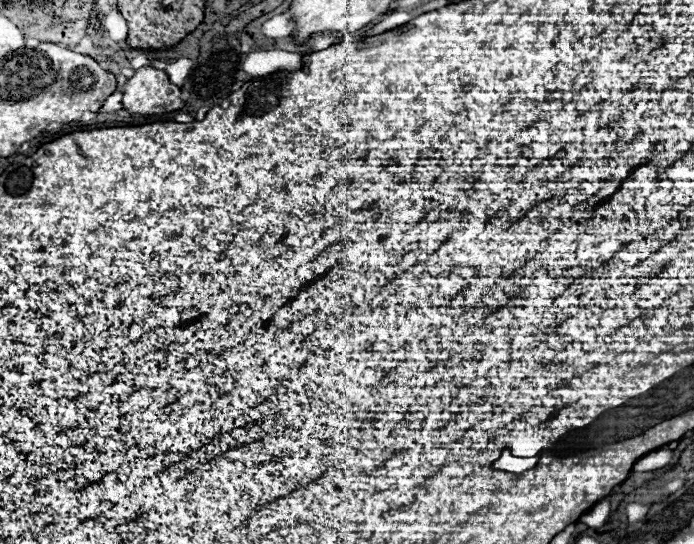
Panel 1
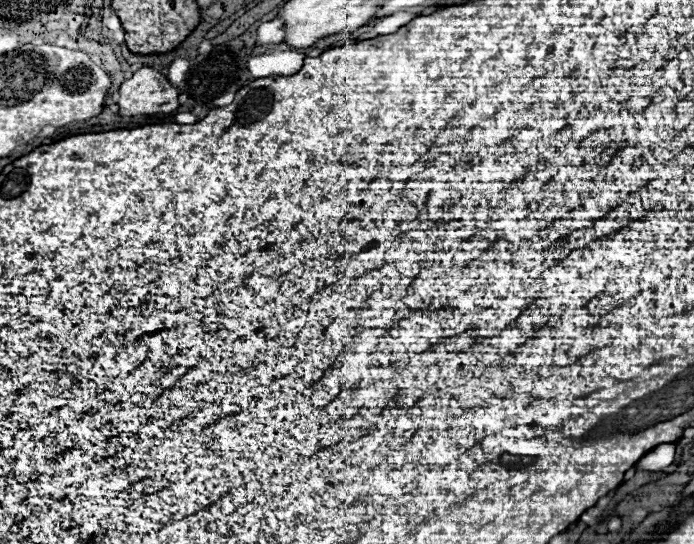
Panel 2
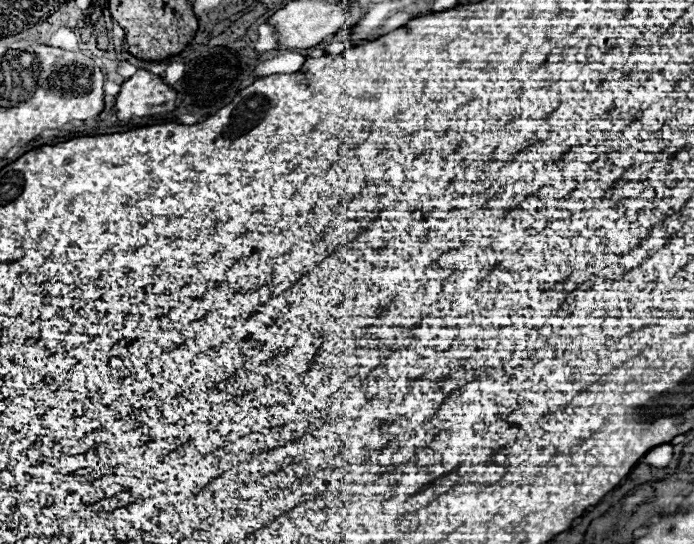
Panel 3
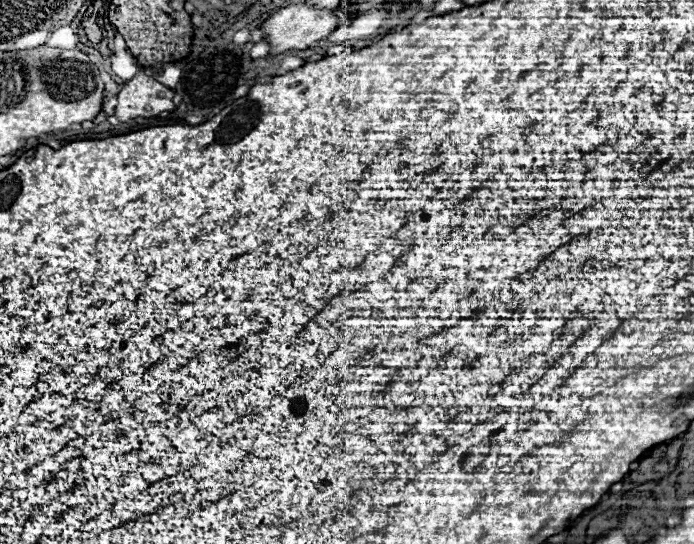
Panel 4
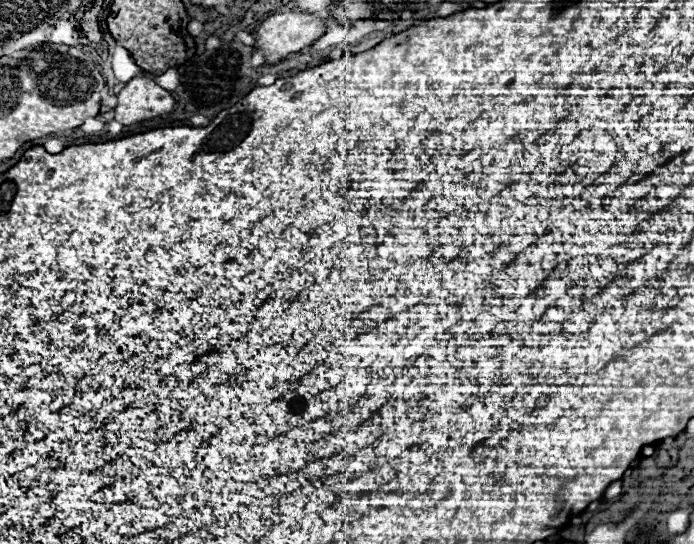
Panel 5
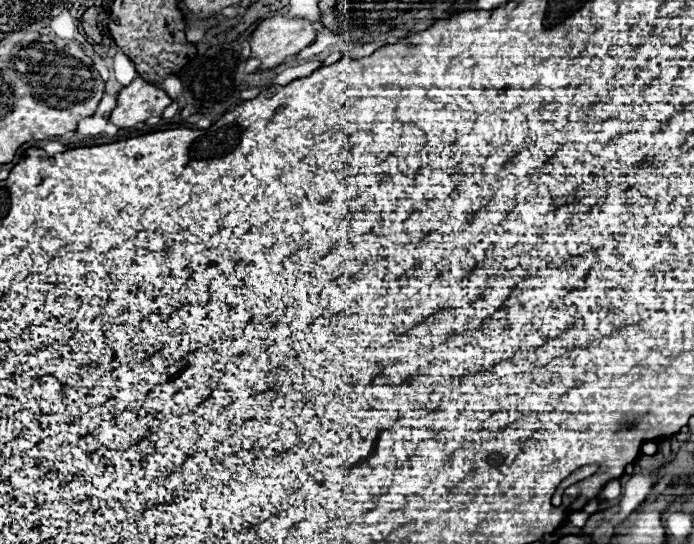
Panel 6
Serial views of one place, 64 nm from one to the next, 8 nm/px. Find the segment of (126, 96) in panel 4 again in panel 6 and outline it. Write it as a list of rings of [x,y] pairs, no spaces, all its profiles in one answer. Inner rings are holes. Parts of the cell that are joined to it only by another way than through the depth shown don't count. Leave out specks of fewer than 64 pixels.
[[[134,78],[130,86],[122,88],[118,94],[118,106],[110,114],[110,124],[118,128],[132,128],[146,122],[150,116],[160,116],[172,100],[158,86],[148,84],[142,78]]]

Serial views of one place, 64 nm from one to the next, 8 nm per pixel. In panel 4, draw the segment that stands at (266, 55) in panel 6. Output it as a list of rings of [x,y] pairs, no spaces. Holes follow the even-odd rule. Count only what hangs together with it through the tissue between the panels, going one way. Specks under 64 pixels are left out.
[[[292,4],[288,8],[278,10],[276,14],[272,14],[264,24],[262,24],[262,38],[270,44],[270,56],[278,56],[284,54],[288,50],[306,50],[310,46],[314,46],[318,40],[326,38],[330,32],[334,32],[340,24],[340,14],[332,12],[332,10],[322,10],[322,8],[314,8],[308,4]]]

